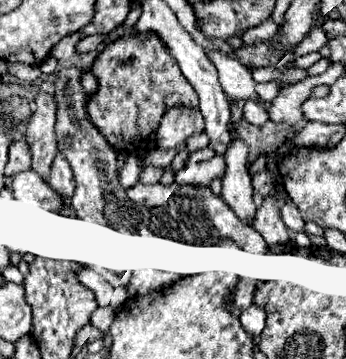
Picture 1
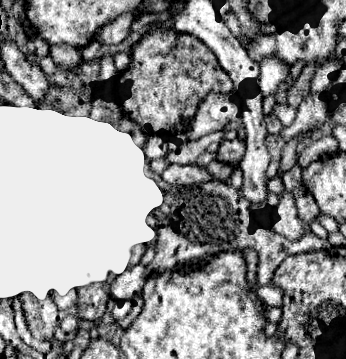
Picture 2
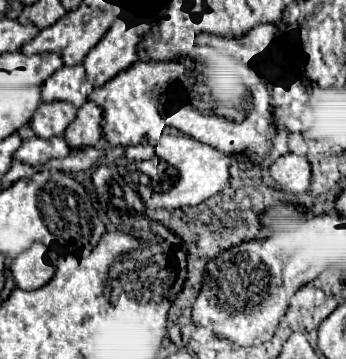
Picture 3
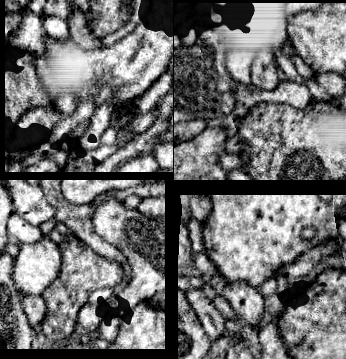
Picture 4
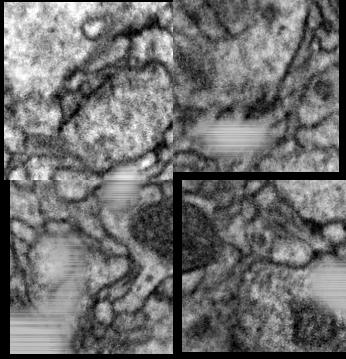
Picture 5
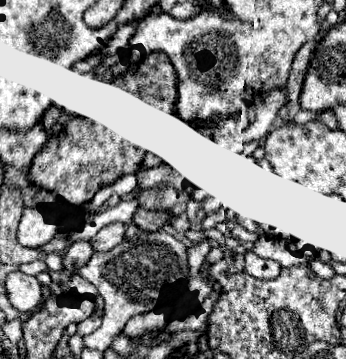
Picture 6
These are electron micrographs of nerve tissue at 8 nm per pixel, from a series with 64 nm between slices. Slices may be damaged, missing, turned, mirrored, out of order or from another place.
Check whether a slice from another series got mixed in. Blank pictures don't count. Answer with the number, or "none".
3

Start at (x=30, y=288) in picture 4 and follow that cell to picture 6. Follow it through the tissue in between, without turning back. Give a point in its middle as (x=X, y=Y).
(x=25, y=287)

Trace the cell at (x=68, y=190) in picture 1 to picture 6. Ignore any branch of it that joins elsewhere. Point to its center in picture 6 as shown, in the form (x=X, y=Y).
(x=37, y=228)

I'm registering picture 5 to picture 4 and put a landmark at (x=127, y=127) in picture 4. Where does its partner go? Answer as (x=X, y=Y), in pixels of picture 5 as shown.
(x=267, y=114)

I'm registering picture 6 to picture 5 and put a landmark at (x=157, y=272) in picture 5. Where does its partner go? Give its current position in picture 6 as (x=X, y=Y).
(x=127, y=310)

